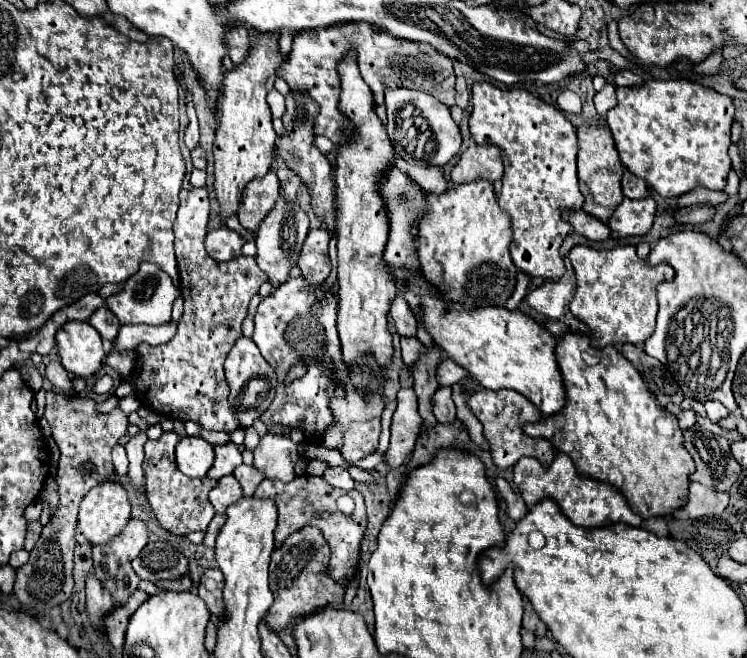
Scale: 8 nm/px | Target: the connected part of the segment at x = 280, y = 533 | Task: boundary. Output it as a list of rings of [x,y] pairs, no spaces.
[[[307,474],[307,494],[301,494],[301,496],[293,496],[291,492],[291,500],[289,504],[287,502],[281,502],[281,496],[259,496],[261,488],[257,486],[255,490],[255,498],[275,498],[275,506],[277,506],[277,512],[279,512],[279,524],[277,524],[277,530],[275,530],[275,548],[279,548],[283,544],[283,540],[287,536],[291,536],[295,530],[301,530],[303,526],[307,524],[315,524],[329,548],[331,548],[331,560],[329,560],[329,566],[327,566],[327,574],[333,576],[335,582],[343,582],[345,586],[355,580],[357,576],[357,564],[359,564],[359,556],[361,556],[361,540],[367,532],[367,514],[365,514],[365,504],[363,504],[363,496],[357,492],[357,490],[351,490],[349,496],[355,500],[355,510],[351,514],[343,514],[339,512],[337,508],[337,498],[341,494],[345,494],[343,490],[337,490],[333,486],[329,486],[323,478],[317,478],[317,476],[309,476]]]

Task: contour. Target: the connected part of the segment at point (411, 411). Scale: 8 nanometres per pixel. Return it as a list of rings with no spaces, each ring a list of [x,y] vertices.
[[[401,388],[397,394],[397,410],[391,424],[391,446],[385,452],[385,460],[391,468],[401,466],[411,456],[419,428],[421,418],[417,412],[417,396],[413,390]]]

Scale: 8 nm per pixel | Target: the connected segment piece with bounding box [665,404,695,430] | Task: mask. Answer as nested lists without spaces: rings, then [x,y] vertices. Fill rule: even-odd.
[[[671,404],[671,406],[665,406],[669,412],[673,412],[677,418],[679,418],[679,424],[683,426],[683,430],[687,430],[689,426],[693,426],[695,424],[695,412],[693,410],[683,410],[681,406],[675,406],[675,404]]]

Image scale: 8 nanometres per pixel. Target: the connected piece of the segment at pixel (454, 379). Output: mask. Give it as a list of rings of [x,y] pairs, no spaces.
[[[445,358],[437,368],[437,382],[439,382],[439,386],[453,386],[453,384],[461,382],[467,374],[469,372],[465,368],[461,368],[453,360]]]

